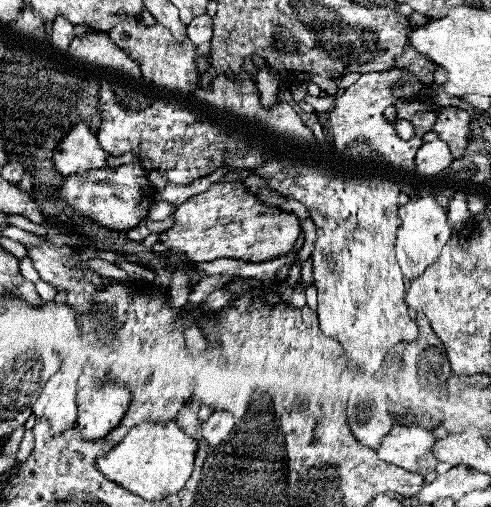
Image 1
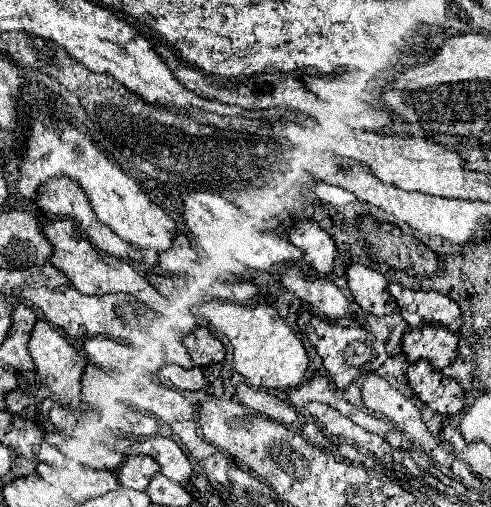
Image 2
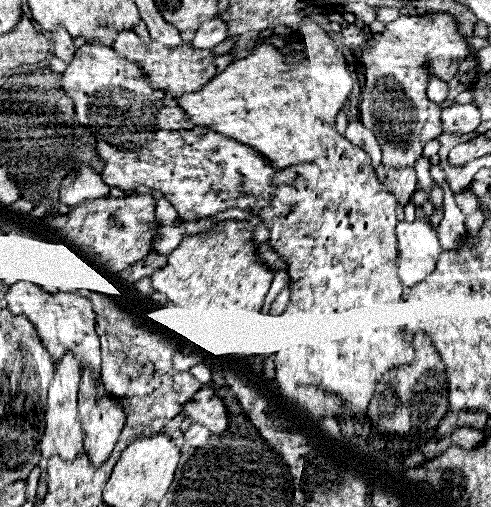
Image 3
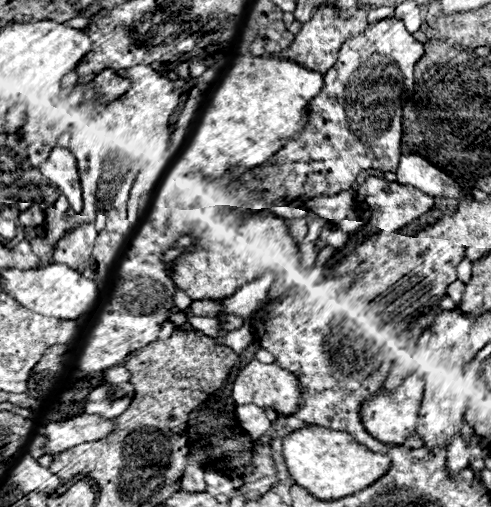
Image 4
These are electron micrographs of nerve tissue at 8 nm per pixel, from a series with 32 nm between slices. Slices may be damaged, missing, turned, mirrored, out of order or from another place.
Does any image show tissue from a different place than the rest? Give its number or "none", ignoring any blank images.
2

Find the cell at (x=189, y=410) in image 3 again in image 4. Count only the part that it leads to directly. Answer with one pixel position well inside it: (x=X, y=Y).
(x=261, y=385)

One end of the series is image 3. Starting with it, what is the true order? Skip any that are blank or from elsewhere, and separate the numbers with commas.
3, 1, 4

